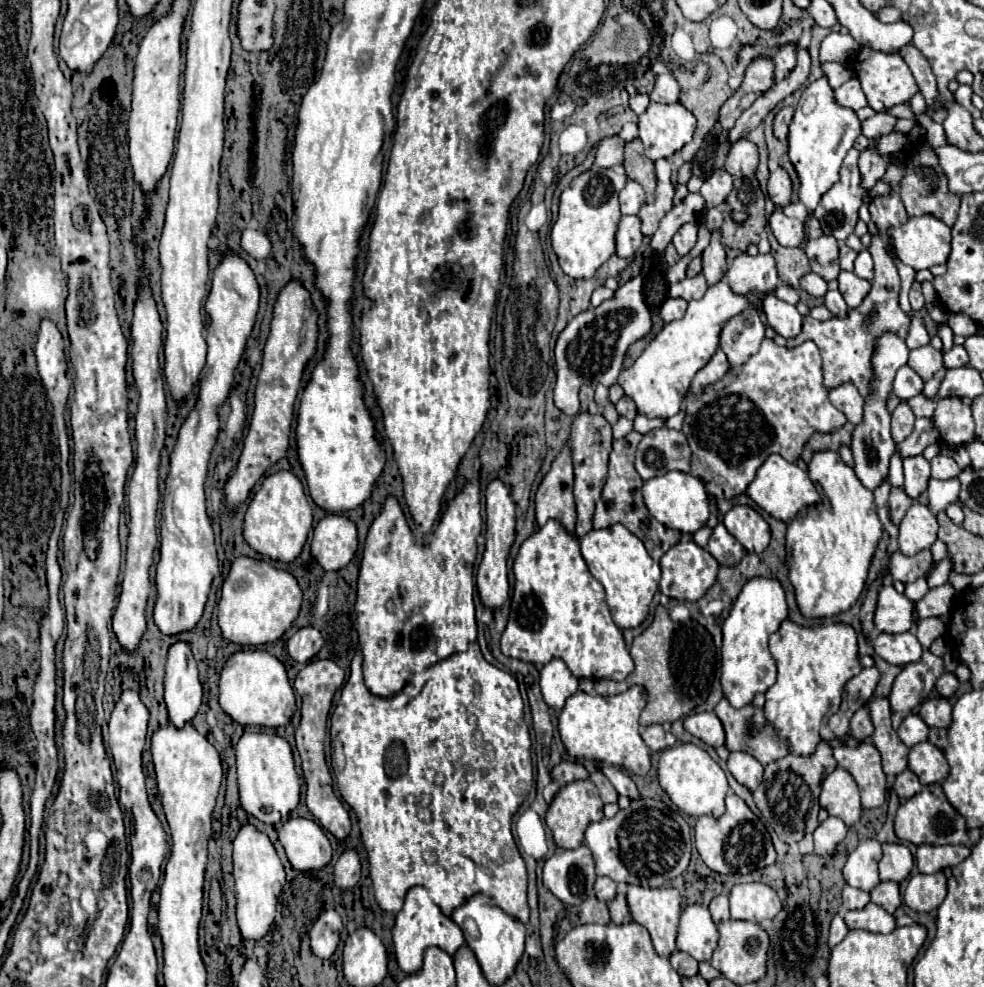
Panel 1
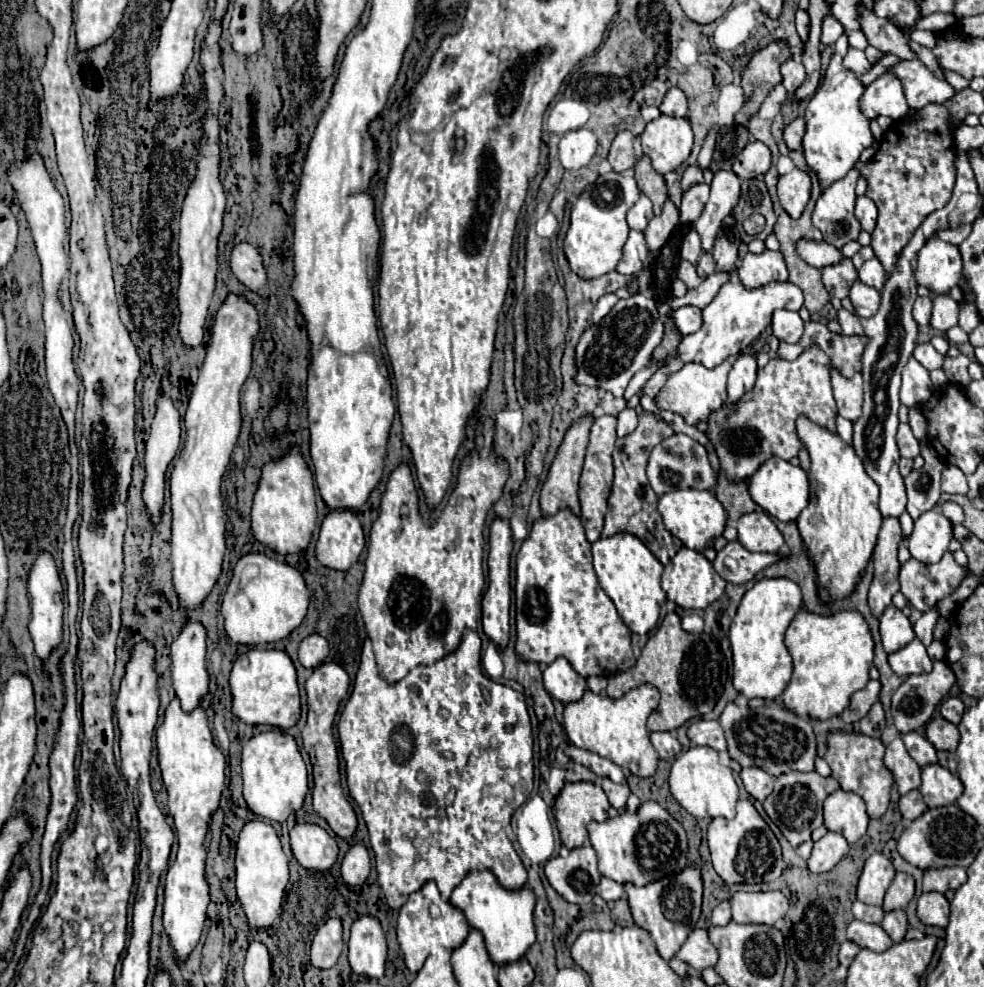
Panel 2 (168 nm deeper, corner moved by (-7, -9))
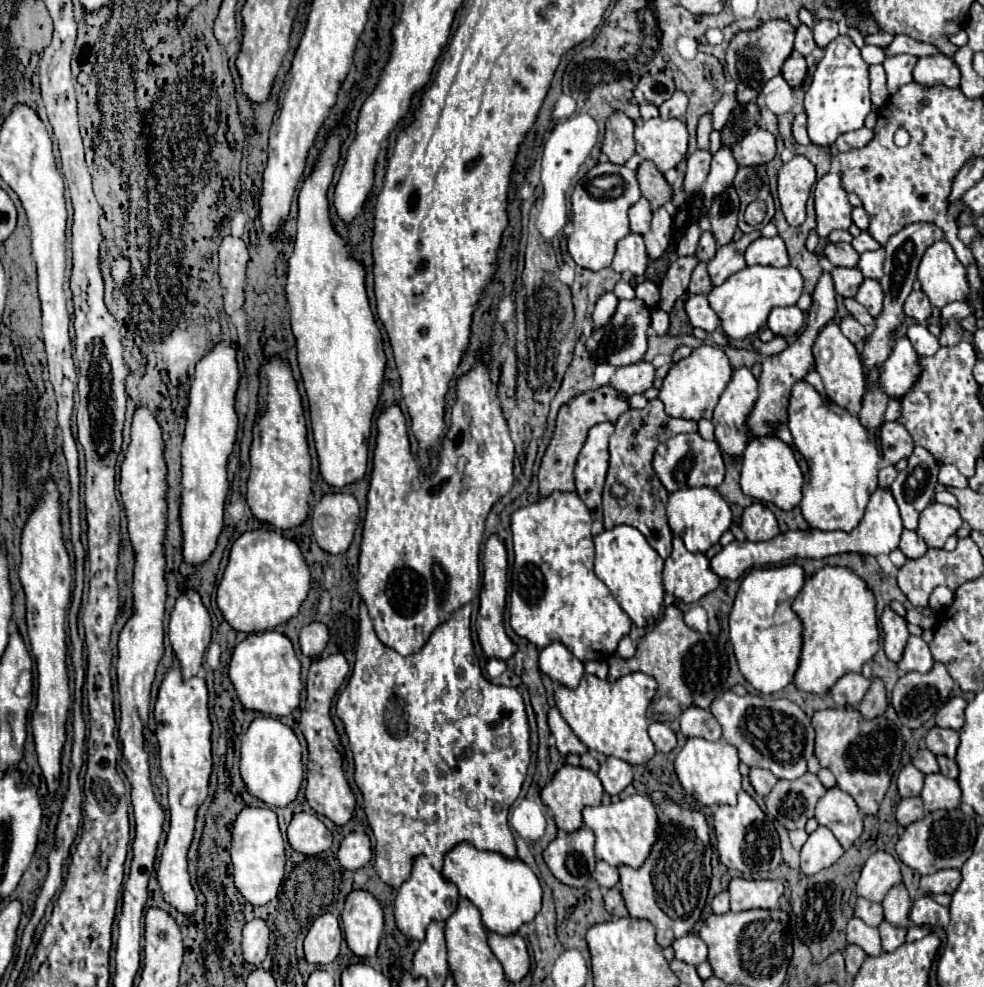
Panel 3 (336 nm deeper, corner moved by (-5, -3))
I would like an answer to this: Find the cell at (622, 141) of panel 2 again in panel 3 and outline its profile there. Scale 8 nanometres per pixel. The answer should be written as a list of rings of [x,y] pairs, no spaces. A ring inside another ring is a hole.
[[[615,112],[607,120],[607,132],[603,140],[603,154],[607,154],[609,162],[623,164],[635,154],[635,140],[633,140],[633,120],[627,118],[623,112]]]

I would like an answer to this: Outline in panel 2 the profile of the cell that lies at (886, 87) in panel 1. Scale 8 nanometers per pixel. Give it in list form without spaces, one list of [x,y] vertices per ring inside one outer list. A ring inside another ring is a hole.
[[[905,60],[891,70],[905,88],[905,98],[911,110],[919,110],[925,104],[943,104],[955,96],[955,88],[947,82],[937,78],[921,60]]]

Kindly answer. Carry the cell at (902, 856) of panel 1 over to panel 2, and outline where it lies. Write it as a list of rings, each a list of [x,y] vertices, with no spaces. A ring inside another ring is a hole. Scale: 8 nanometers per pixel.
[[[897,872],[893,884],[889,886],[887,894],[885,894],[885,904],[883,904],[883,910],[905,910],[909,900],[913,898],[915,894],[915,882],[913,882],[913,876],[909,874],[903,874],[903,872]]]

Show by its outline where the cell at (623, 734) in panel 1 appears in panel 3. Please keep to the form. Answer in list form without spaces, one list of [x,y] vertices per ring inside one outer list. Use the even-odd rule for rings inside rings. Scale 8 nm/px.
[[[631,672],[613,684],[607,680],[599,680],[597,676],[585,674],[575,690],[559,686],[555,690],[555,702],[561,716],[571,726],[573,734],[589,750],[621,758],[629,764],[647,764],[656,753],[655,746],[647,734],[647,708],[655,692],[655,678],[643,672]]]

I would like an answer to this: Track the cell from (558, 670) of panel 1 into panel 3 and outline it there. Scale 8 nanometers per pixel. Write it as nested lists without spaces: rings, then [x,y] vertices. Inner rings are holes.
[[[553,642],[539,652],[539,668],[553,682],[567,688],[577,688],[585,674],[583,664],[561,642]]]

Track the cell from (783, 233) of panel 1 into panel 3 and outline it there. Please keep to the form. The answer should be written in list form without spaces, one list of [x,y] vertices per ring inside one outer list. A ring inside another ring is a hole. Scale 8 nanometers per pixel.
[[[827,244],[825,246],[825,258],[833,264],[833,266],[847,266],[847,268],[853,268],[857,266],[857,260],[859,260],[859,254],[853,250],[851,244]]]

